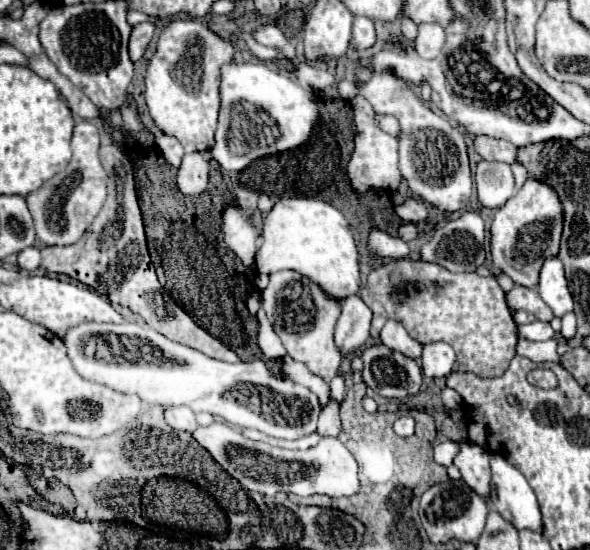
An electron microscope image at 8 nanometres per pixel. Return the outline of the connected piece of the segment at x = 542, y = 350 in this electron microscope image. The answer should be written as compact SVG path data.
M520 338L516 344L516 352L520 356L526 356L526 358L532 358L538 362L558 362L560 356L556 354L556 346L558 346L558 342L554 338L540 342L540 344L530 344L528 340Z

